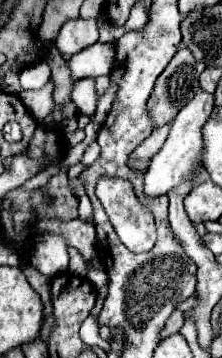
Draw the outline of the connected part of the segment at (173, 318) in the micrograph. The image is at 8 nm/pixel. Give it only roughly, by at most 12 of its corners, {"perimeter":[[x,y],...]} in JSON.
{"perimeter":[[175,310],[167,320],[161,338],[179,332],[183,326],[183,312]]}

